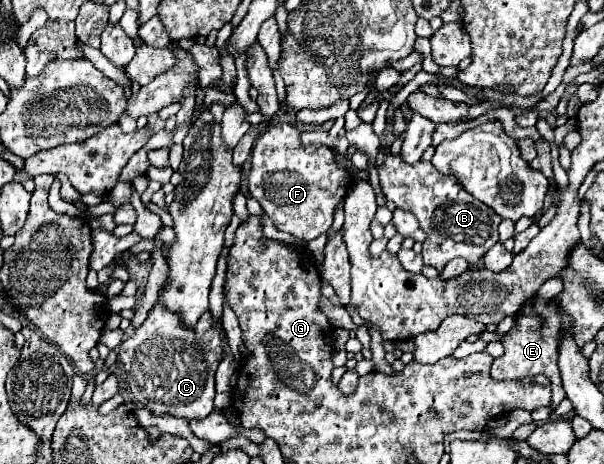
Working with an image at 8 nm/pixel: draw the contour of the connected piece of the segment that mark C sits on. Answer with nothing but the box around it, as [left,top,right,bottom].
[119,300,223,420]

